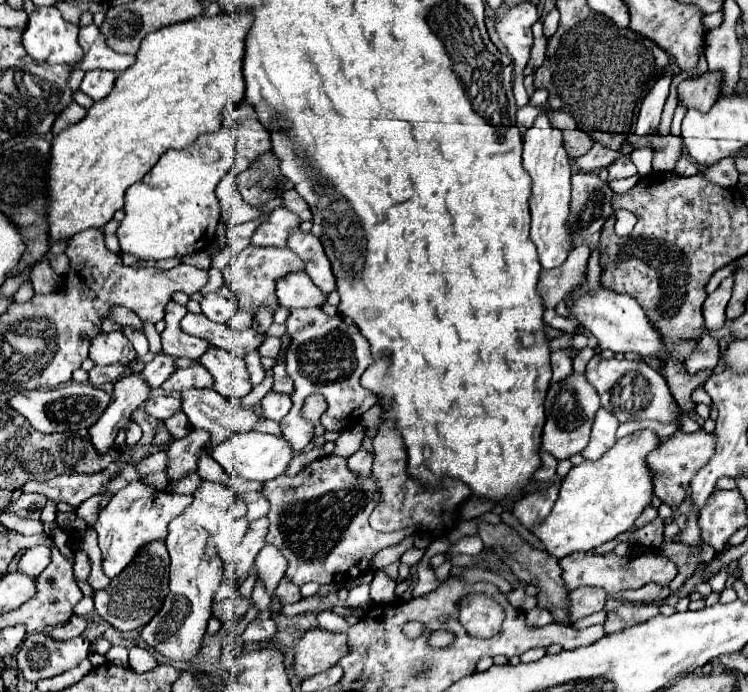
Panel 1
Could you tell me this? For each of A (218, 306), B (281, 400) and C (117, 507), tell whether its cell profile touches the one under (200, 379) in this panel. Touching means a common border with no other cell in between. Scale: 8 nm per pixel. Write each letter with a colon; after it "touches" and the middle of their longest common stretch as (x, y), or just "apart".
A: apart
B: apart
C: apart

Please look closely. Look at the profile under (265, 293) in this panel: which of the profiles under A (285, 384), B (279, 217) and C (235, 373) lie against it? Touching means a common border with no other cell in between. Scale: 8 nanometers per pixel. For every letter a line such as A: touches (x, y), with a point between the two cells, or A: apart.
A: apart
B: touches (267, 245)
C: apart

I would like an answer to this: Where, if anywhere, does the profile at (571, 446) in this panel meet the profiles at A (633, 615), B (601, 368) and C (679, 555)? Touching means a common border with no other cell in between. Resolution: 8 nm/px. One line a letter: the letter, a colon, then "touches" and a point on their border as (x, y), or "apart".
A: apart
B: touches (593, 388)
C: apart

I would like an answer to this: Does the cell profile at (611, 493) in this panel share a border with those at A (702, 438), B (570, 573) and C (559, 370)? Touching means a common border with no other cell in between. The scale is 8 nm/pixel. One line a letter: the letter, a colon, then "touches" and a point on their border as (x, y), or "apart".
A: touches (649, 468)
B: touches (575, 552)
C: apart

